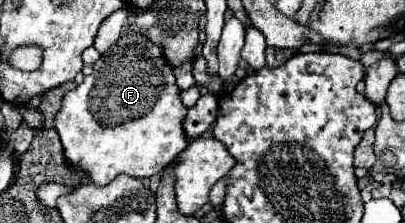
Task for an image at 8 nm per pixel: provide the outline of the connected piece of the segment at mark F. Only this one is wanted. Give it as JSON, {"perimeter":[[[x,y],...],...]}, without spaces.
{"perimeter":[[[124,35],[96,61],[94,73],[84,77],[84,81],[62,99],[54,127],[60,135],[68,165],[80,169],[94,185],[104,187],[122,173],[136,179],[162,173],[188,145],[188,137],[182,129],[186,111],[188,109],[180,103],[172,67],[164,61],[162,47],[142,35]]]}

